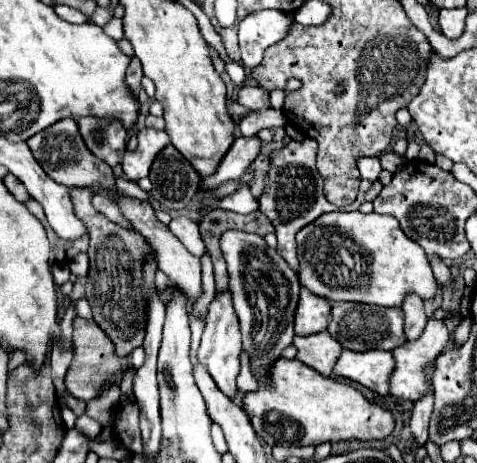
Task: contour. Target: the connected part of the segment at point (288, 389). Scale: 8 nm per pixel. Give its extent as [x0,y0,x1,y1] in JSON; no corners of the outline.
[243,359,395,447]

